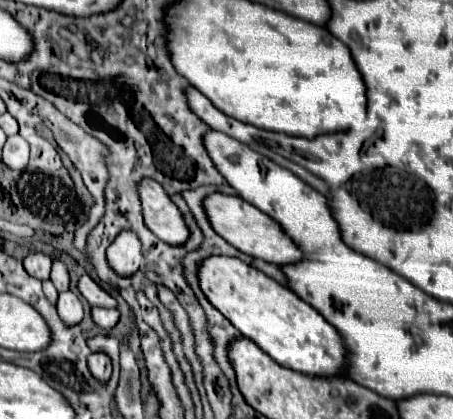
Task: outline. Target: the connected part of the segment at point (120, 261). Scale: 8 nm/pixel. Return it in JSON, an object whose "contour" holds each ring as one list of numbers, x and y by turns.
{"contour":[[121,231,115,237,115,241,109,245,107,259,109,259,109,265,121,277,133,275,139,269,141,259,143,259,141,243,139,243,139,237,135,235,135,231]]}

